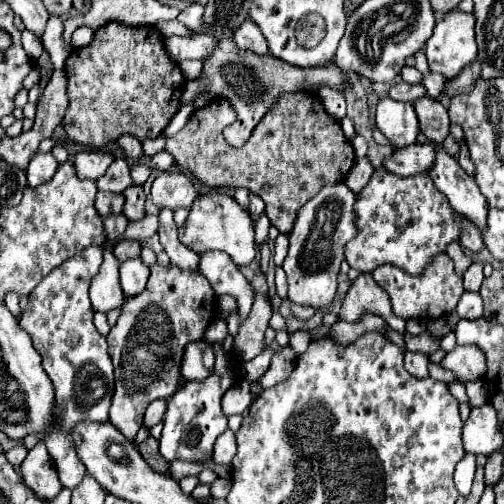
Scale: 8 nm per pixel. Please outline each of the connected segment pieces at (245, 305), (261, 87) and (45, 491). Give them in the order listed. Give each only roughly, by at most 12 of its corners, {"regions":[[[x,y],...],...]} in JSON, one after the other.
{"regions":[[[199,255],[199,271],[217,297],[237,297],[241,323],[253,303],[251,283],[231,257]],[[219,39],[201,75],[185,84],[181,105],[209,89],[229,99],[233,147],[285,91],[345,89],[335,63],[291,67]],[[39,441],[21,463],[21,477],[39,497],[63,489]]]}

